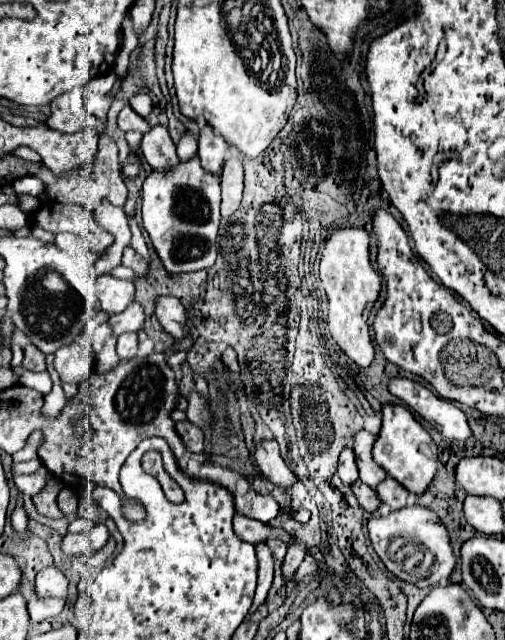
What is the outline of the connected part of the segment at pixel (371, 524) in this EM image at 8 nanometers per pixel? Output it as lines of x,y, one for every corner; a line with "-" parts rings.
414,505
392,511
388,517
372,517
368,521
368,533
374,551
386,565
386,569
398,579
416,587
432,587
442,579
448,579
456,565
456,555
446,527
438,515
426,507

